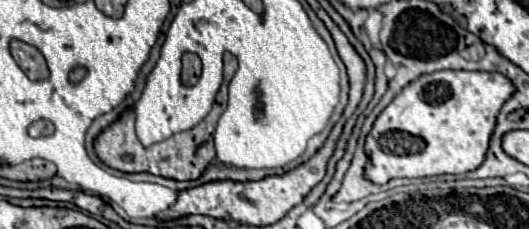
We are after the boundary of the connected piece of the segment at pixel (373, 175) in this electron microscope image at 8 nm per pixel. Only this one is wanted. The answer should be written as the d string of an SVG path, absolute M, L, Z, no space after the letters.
M435 71L411 81L375 119L373 129L365 137L365 153L369 163L363 177L373 183L387 183L395 177L433 177L443 173L467 173L477 169L487 153L497 113L513 95L513 83L501 73L487 71Z

